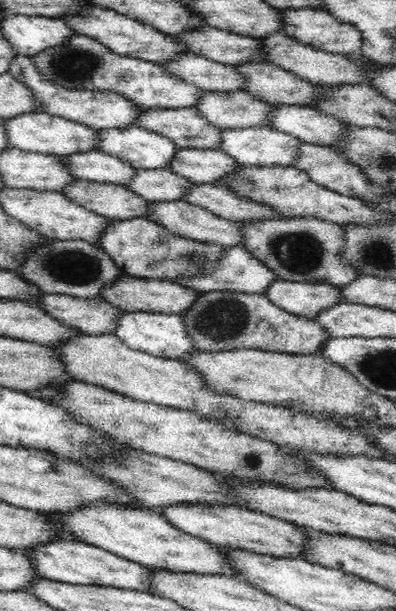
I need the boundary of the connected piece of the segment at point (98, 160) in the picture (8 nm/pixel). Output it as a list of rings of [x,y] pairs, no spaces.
[[[95,150],[75,152],[67,157],[57,156],[57,160],[69,170],[71,176],[99,183],[126,186],[139,173],[137,168],[133,168],[125,161]]]

